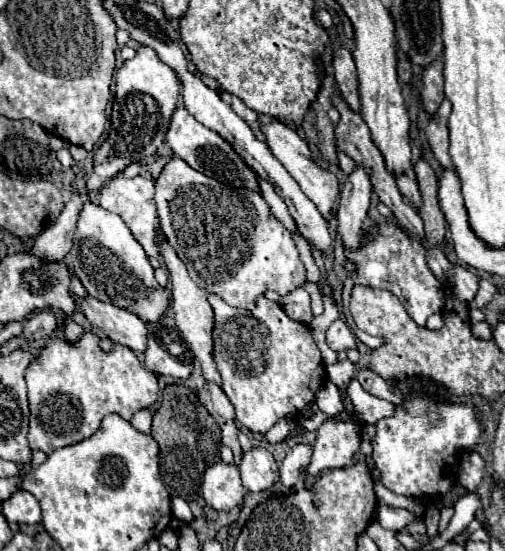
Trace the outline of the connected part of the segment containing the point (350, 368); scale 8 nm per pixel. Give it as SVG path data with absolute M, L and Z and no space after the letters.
M346 359L346 361L340 361L340 363L336 363L336 365L326 367L326 371L328 371L330 381L332 381L334 385L338 385L342 391L348 387L350 379L354 377L354 365L352 365L348 359Z

